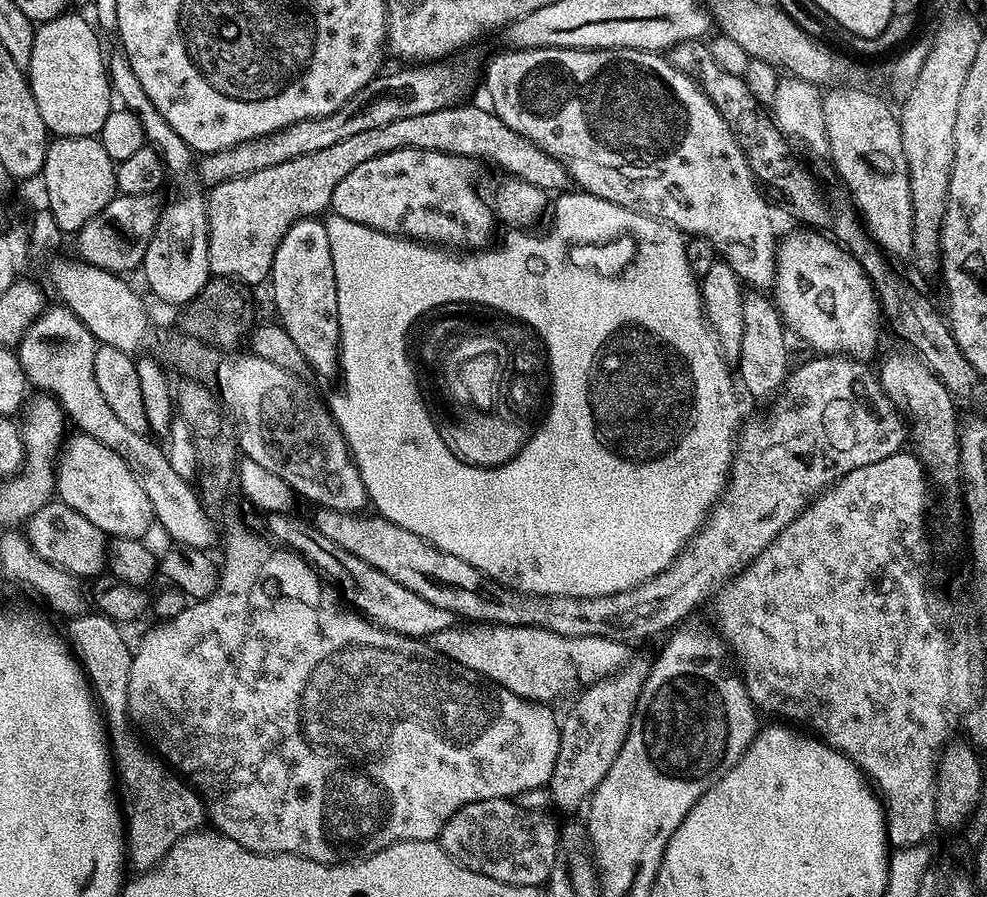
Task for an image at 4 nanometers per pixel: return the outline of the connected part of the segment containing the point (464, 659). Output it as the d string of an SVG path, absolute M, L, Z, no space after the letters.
M504 625L453 626L446 630L436 631L428 638L428 645L437 655L449 659L452 663L462 667L469 673L486 679L499 688L510 690L515 696L530 700L533 703L548 704L556 698L566 695L582 685L605 678L616 672L626 660L624 658L625 645L621 641L598 638L566 638L553 634L548 630L538 630L537 627L506 627Z

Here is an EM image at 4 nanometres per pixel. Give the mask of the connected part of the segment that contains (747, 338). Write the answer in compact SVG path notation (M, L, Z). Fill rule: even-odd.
M750 288L746 291L740 301L742 334L736 363L745 388L754 396L766 396L771 391L771 394L777 391L788 374L786 331L773 301L759 289Z

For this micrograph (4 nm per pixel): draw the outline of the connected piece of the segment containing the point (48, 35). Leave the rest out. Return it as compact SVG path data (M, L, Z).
M61 14L35 29L34 48L26 73L32 97L42 122L53 137L99 137L106 118L114 109L114 91L109 67L100 50L100 38L80 16Z

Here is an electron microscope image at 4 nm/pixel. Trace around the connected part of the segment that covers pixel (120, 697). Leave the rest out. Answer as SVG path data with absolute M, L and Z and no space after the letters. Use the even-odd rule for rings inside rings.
M95 615L77 616L71 621L67 635L70 637L71 647L78 657L83 669L88 674L89 681L102 709L106 721L106 731L110 737L110 751L114 757L114 768L118 773L122 792L128 795L126 800L126 856L136 867L137 873L147 872L156 867L156 863L175 846L178 841L185 839L189 834L195 833L204 820L202 801L187 783L181 782L141 741L137 733L130 727L128 718L128 687L130 686L130 666L132 665L133 649L128 648L124 636L119 632L117 625L108 618L95 620Z

